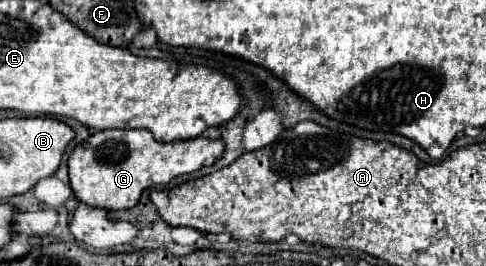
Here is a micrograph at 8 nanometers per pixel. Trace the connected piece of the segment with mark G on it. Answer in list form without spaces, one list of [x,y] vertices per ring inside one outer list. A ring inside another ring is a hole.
[[[106,129],[96,131],[86,143],[78,145],[70,159],[70,185],[74,195],[90,205],[110,211],[132,209],[140,203],[142,191],[152,185],[164,185],[178,175],[214,165],[224,155],[222,139],[194,137],[188,141],[160,143],[148,129]]]

